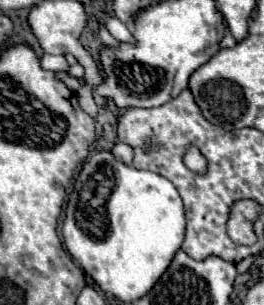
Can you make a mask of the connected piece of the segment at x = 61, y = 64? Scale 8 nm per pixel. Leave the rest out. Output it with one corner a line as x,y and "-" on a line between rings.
44,54
44,56
40,58
40,62
42,62
42,68
44,68
44,70
52,70
52,72
66,72
66,70
70,68
64,56

